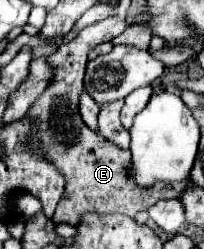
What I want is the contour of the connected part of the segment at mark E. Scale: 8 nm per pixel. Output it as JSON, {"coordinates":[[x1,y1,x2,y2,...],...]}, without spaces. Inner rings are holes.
{"coordinates":[[133,17,119,19,103,19,99,23,93,23,85,27,77,39,73,39,67,45,57,47,53,55,49,55,49,63,57,67,57,75,53,75,53,83,49,83,49,89,41,93,41,99,33,103,27,111,27,115,33,115,37,119,37,131,33,131,33,147,45,147,45,155,49,155,49,163,57,163,61,167,61,173,65,175,65,195,61,197,53,223,71,223,75,225,77,219,87,211,97,213,125,213,133,217,139,211,147,211,151,205,155,205,161,199,173,199,181,193,181,189,187,185,187,181,179,183,157,183,155,187,135,187,131,179,127,177,129,167,129,151,117,147,115,143,109,143,107,139,101,139,95,131,91,131,77,111,79,97,83,91,83,75,87,67,87,55,89,51,105,41,111,41,113,37,121,35,129,25]]}

